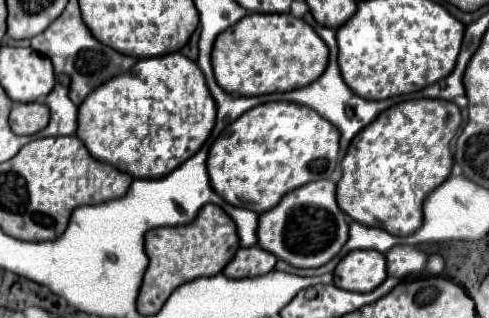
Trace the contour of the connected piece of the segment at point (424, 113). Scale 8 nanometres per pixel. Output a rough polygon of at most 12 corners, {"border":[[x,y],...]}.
{"border":[[443,99],[383,111],[351,141],[339,207],[411,235],[451,175]]}

